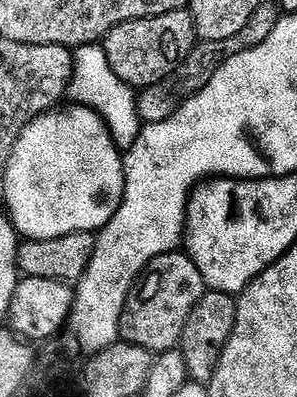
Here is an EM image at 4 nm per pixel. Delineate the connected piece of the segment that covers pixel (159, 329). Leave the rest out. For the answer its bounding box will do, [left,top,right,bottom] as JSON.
[122,249,208,353]

